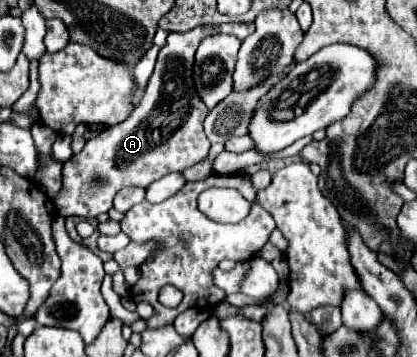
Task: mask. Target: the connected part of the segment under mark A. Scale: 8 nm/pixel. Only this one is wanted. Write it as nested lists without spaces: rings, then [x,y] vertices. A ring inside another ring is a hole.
[[[225,23],[195,27],[187,33],[171,33],[167,37],[167,43],[159,51],[159,59],[145,95],[141,97],[129,119],[115,127],[103,129],[97,137],[85,143],[79,155],[63,163],[63,185],[59,195],[55,197],[55,207],[59,209],[57,213],[63,217],[97,217],[113,207],[113,197],[123,187],[147,187],[171,171],[183,171],[203,161],[211,147],[203,133],[203,121],[209,109],[195,93],[195,51],[207,35],[229,33],[245,39],[253,31],[253,23]]]

